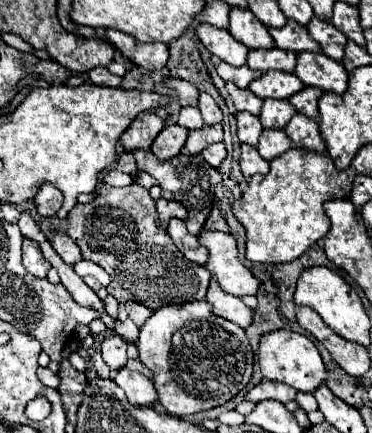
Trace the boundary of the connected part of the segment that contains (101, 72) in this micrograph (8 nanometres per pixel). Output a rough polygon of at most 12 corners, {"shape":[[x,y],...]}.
{"shape":[[107,67],[89,71],[91,83],[119,87],[121,77],[111,75]]}

